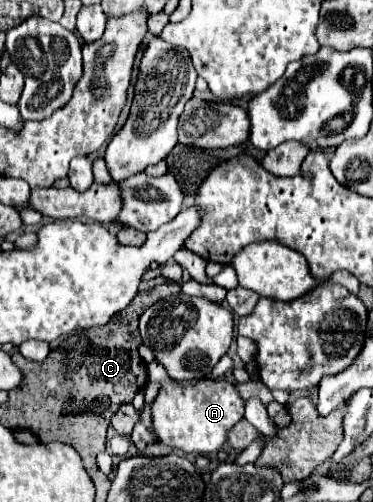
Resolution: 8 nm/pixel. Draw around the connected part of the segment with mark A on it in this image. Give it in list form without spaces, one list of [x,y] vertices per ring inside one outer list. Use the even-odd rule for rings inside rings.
[[[203,379],[189,389],[165,383],[153,401],[153,431],[161,443],[185,453],[213,453],[225,445],[229,429],[243,419],[243,411],[245,401],[229,381]]]

